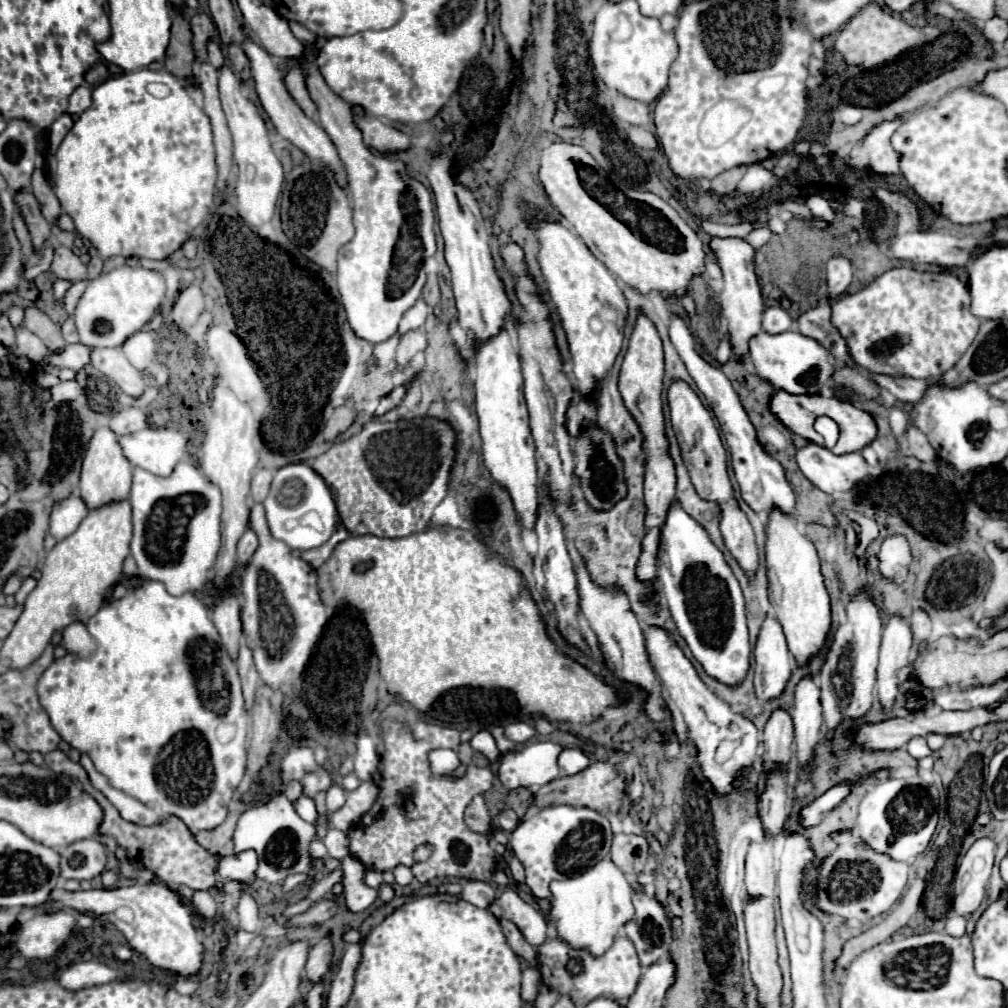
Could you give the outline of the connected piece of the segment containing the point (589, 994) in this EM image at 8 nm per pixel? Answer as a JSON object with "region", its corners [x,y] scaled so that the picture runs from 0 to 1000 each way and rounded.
{"region":[[[554,929],[544,931],[538,938],[534,938],[534,956],[538,974],[554,986],[565,986],[567,992],[575,998],[583,996],[591,988],[611,988],[613,993],[622,993],[629,986],[637,966],[631,940],[621,929],[611,929],[609,937],[597,948],[589,948],[577,940],[571,942]]]}

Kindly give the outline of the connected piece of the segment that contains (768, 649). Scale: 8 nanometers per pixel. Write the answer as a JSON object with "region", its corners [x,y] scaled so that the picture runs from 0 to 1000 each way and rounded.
{"region":[[[760,611],[760,615],[756,617],[748,643],[748,653],[750,653],[750,671],[748,671],[750,690],[754,694],[774,690],[784,673],[788,653],[782,645],[780,631],[770,611]]]}

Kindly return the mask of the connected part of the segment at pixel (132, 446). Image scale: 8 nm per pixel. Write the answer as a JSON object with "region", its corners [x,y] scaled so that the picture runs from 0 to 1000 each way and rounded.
{"region":[[[143,425],[135,431],[119,433],[123,452],[137,462],[157,472],[169,472],[185,452],[183,431],[175,425]]]}

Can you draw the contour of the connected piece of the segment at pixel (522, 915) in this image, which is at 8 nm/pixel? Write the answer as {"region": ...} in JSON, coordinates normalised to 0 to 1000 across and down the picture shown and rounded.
{"region":[[[502,881],[492,895],[500,903],[500,911],[508,913],[526,937],[534,938],[542,933],[542,911],[536,905],[532,905],[526,897],[522,897],[508,881]]]}

